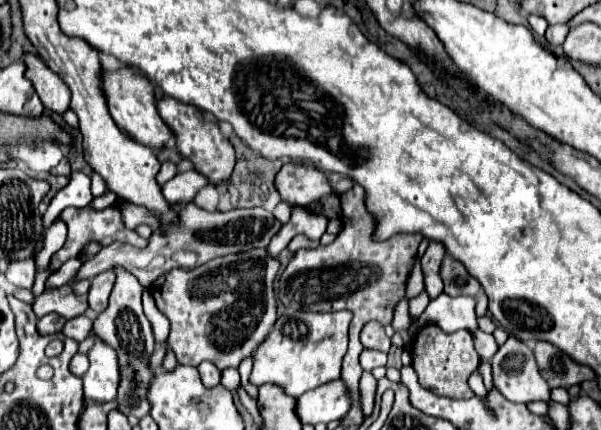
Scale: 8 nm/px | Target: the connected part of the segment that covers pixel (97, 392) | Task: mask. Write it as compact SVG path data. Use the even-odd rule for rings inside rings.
M90 332L90 338L94 340L94 344L88 350L90 368L82 376L84 396L100 402L116 400L118 380L120 380L118 356L114 348L110 348L108 344L102 344L102 340L98 340L98 336L94 336L92 332Z

